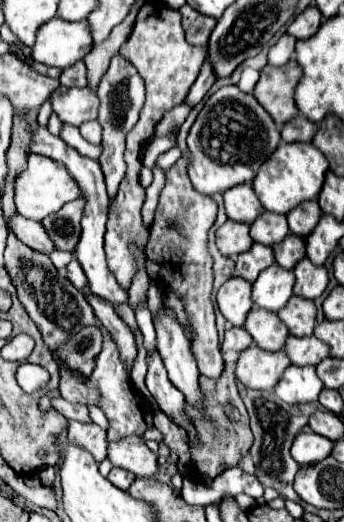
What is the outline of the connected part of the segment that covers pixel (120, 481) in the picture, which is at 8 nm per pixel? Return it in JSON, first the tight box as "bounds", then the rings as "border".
{"bounds":[107,467,135,489],"border":[[[113,467],[111,469],[111,473],[107,475],[107,479],[115,485],[115,487],[119,487],[119,489],[129,489],[129,485],[135,481],[135,475],[131,473],[131,471],[125,471],[125,469],[121,469],[121,467]]]}

